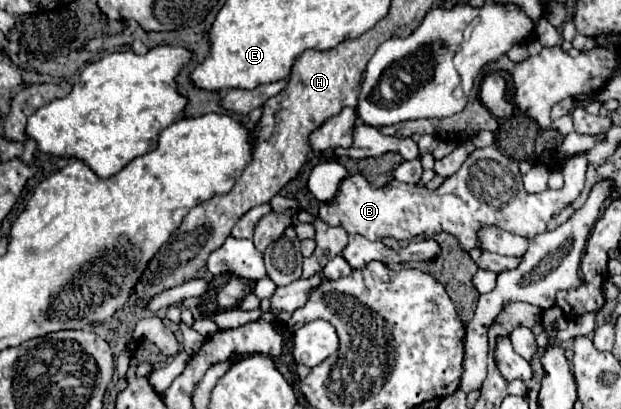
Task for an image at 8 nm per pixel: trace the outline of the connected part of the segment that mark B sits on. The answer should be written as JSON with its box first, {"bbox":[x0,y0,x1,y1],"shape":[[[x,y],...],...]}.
{"bbox":[318,146,588,250],"shape":[[[488,146],[488,148],[476,148],[468,158],[466,162],[462,164],[462,168],[444,180],[444,184],[438,188],[438,190],[428,190],[426,186],[422,184],[404,184],[404,182],[398,182],[398,180],[392,180],[388,186],[384,188],[372,188],[366,178],[362,174],[354,174],[354,176],[348,176],[332,202],[326,202],[320,206],[320,214],[318,218],[328,222],[330,226],[342,226],[348,234],[362,234],[366,236],[368,240],[382,240],[386,236],[394,236],[398,240],[404,240],[404,238],[414,238],[414,236],[420,236],[420,234],[436,234],[436,232],[450,232],[454,234],[462,248],[466,250],[472,250],[478,246],[478,238],[476,238],[476,232],[480,226],[488,226],[488,224],[494,224],[494,226],[500,226],[512,234],[518,234],[518,236],[524,236],[524,238],[534,238],[538,236],[540,232],[546,230],[546,224],[552,216],[556,216],[566,204],[570,204],[584,188],[584,174],[586,174],[586,166],[588,166],[588,154],[586,152],[580,152],[580,154],[574,154],[572,158],[566,160],[566,186],[562,190],[544,190],[540,194],[528,194],[524,190],[524,184],[522,184],[522,174],[518,170],[518,164],[514,160],[510,160],[508,156],[502,156],[498,152],[496,146]]]}

